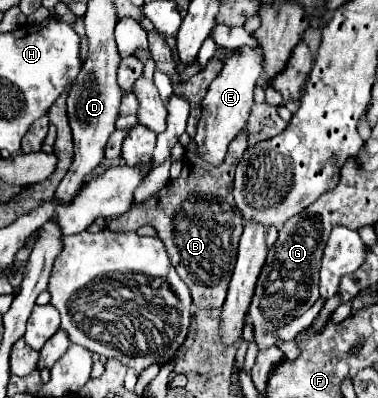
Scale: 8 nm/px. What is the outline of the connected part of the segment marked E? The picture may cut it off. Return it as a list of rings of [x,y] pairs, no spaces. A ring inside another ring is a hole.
[[[237,47],[223,59],[223,69],[217,79],[209,85],[203,99],[203,113],[197,125],[197,151],[211,163],[219,165],[225,159],[229,143],[247,125],[249,111],[253,105],[253,87],[261,77],[261,51],[257,47]]]

